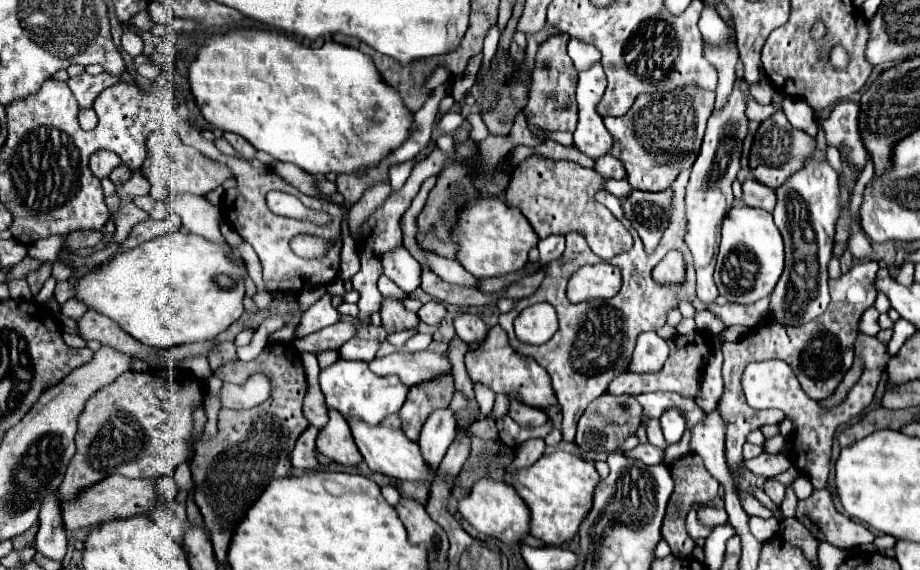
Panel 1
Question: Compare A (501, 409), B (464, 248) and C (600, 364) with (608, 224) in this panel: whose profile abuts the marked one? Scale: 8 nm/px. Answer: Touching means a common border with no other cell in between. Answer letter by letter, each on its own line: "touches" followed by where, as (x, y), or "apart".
A: apart
B: touches (523, 215)
C: touches (618, 220)

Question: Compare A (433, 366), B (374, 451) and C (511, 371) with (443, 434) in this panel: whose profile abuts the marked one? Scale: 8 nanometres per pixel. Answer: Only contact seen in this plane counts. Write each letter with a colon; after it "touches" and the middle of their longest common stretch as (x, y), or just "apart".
A: apart
B: touches (423, 458)
C: apart

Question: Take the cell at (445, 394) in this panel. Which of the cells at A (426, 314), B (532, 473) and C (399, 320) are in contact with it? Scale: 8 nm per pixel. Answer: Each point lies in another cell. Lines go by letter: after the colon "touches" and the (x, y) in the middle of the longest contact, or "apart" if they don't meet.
A: apart
B: apart
C: apart

